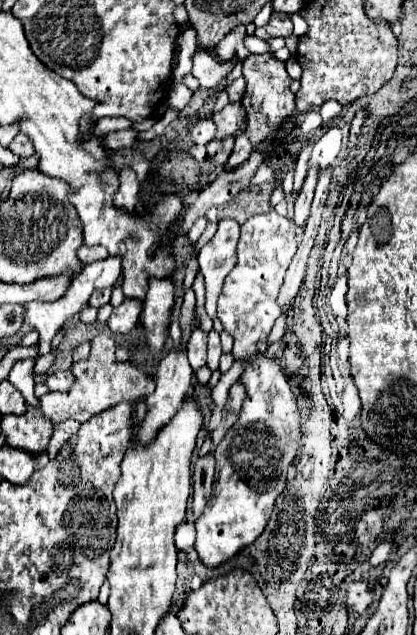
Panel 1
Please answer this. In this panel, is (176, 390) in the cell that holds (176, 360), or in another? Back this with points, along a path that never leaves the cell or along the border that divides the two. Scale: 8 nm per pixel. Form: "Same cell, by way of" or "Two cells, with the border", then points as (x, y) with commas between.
Same cell, by way of (178, 373)

